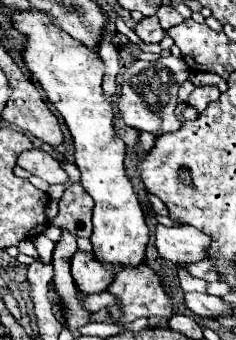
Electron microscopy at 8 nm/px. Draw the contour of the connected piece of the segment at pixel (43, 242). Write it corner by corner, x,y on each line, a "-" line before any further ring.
40,234
40,236
32,238
32,242
34,242
36,252
38,252
36,260
40,260
42,264
50,264
50,262
52,262
52,250
54,250
54,242
52,242
52,240
48,240
44,234

